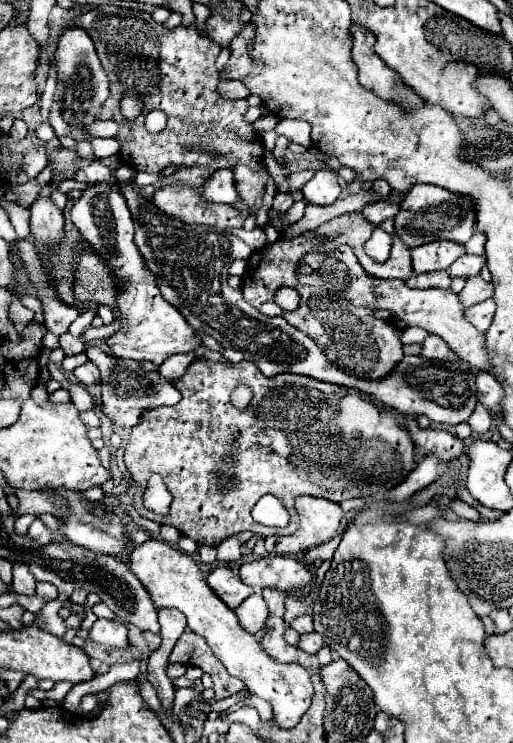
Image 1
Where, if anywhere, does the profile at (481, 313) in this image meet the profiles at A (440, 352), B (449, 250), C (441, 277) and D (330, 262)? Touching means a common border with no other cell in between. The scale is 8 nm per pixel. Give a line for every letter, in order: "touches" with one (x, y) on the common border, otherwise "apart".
A: apart
B: apart
C: apart
D: touches (471, 323)

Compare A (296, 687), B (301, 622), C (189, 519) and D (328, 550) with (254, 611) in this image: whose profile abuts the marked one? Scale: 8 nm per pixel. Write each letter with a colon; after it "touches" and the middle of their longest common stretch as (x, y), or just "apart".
A: touches (240, 626)
B: apart
C: apart
D: apart

